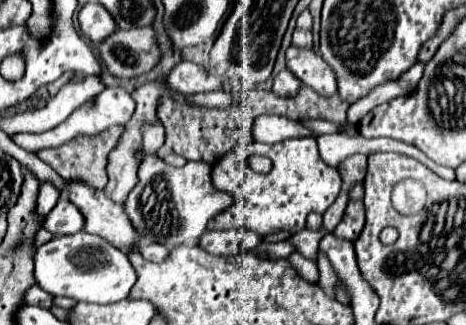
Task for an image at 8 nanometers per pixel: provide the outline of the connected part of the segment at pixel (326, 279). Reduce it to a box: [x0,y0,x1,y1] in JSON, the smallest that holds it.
[317,251,337,297]

